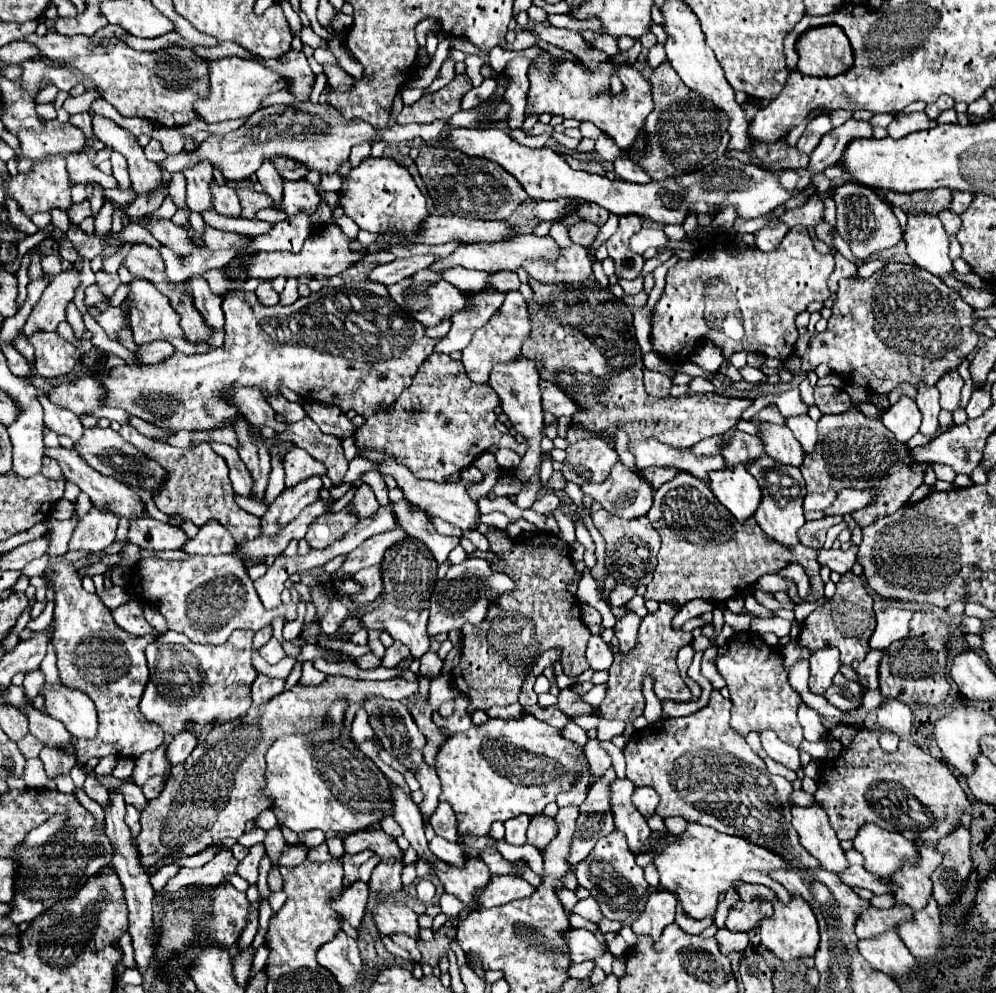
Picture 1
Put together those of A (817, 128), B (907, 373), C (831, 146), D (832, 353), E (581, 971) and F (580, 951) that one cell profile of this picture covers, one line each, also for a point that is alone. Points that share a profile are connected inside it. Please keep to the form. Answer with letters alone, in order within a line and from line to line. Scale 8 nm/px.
A
B D
C
E
F

